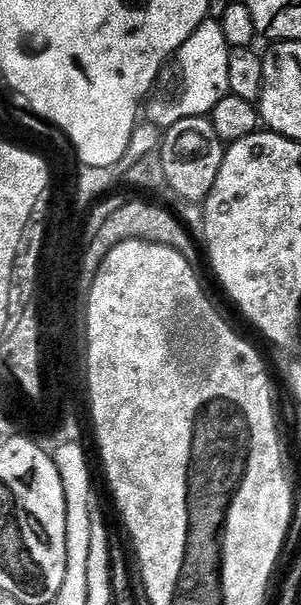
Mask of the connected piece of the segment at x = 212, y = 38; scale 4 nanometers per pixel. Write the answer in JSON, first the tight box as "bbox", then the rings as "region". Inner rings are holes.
{"bbox":[166,19,230,123],"region":[[[207,19],[181,45],[175,62],[181,68],[181,98],[166,111],[166,122],[172,123],[184,117],[204,117],[212,114],[219,99],[230,96],[227,79],[227,59],[230,46],[221,30],[220,20]]]}

